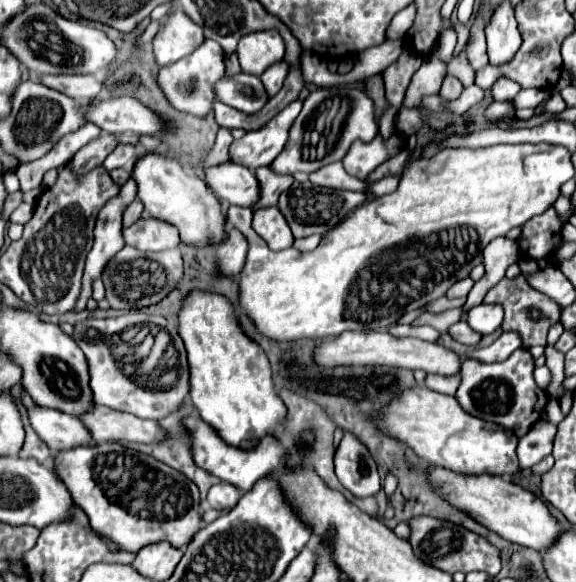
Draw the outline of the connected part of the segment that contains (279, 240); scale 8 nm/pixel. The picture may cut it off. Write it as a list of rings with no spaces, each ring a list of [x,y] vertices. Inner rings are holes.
[[[268,207],[268,209],[260,209],[254,213],[252,219],[252,229],[268,243],[268,247],[272,247],[274,251],[280,249],[288,249],[294,243],[294,237],[290,233],[288,223],[282,219],[278,207]]]

